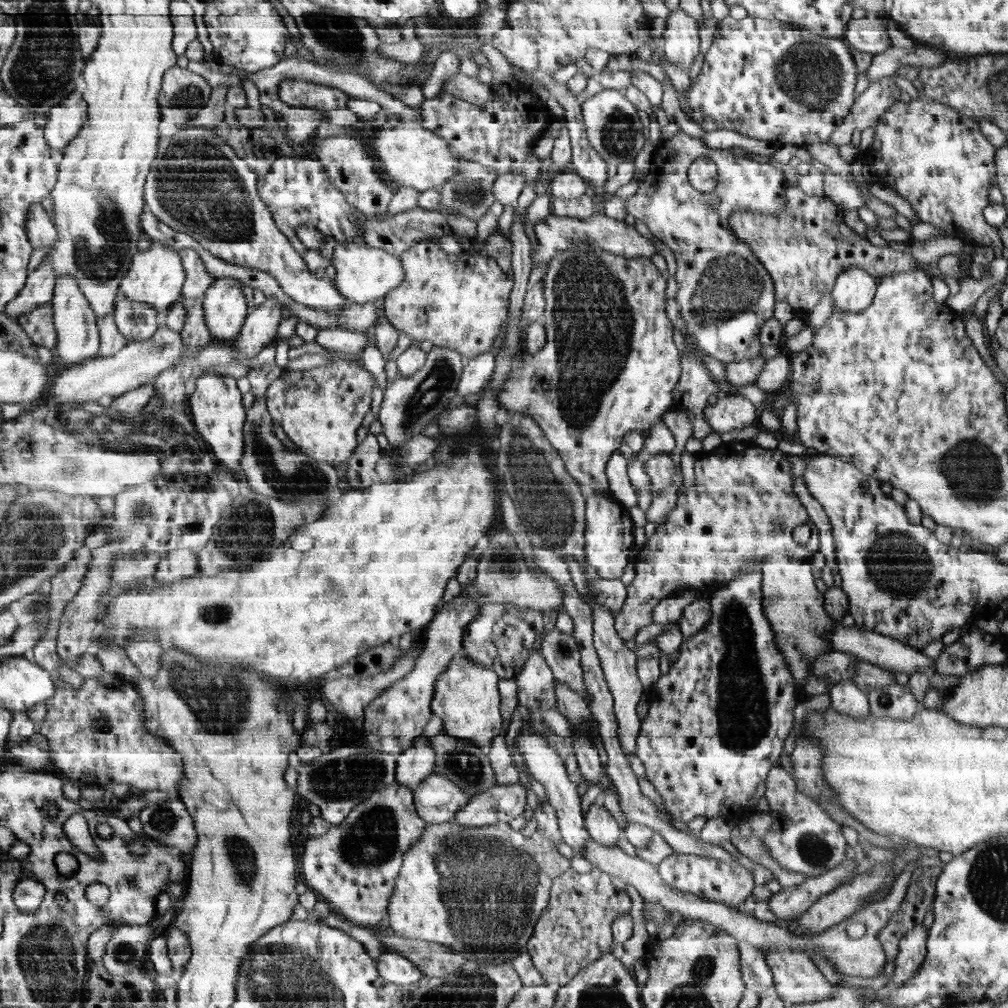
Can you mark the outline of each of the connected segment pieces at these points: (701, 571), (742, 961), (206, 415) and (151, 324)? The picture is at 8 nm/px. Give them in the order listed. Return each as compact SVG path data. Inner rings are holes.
M747 448L727 456L703 456L693 464L693 486L681 486L673 510L667 512L663 524L655 524L653 536L635 558L635 578L627 586L623 612L617 616L617 632L629 646L635 636L653 624L653 608L671 596L695 592L709 598L739 574L743 564L759 564L769 554L783 554L789 560L805 560L819 552L815 528L805 546L791 540L791 530L799 524L809 524L807 510L797 494L789 496L789 476L803 476L807 468L805 456L785 456L777 450ZM789 460L791 474L779 468L779 462Z
M737 942L737 950L739 950L739 972L743 984L757 994L767 986L773 986L773 976L769 972L765 956L755 946L749 946L745 942Z
M205 374L197 378L197 390L187 398L187 410L195 420L197 430L203 434L203 438L211 444L213 452L217 454L217 464L221 462L229 470L235 470L235 476L241 480L247 480L247 472L243 468L243 458L247 450L245 432L243 426L247 422L247 410L241 402L241 392L237 388L237 380L231 376L219 376L219 374Z
M123 298L117 302L115 318L129 342L147 342L157 334L157 310L151 304Z

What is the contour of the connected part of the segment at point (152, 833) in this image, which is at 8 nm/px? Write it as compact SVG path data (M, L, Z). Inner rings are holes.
M179 798L165 804L145 806L145 810L139 814L139 820L143 824L143 832L149 838L173 846L189 858L199 844L193 816L189 814L187 804Z

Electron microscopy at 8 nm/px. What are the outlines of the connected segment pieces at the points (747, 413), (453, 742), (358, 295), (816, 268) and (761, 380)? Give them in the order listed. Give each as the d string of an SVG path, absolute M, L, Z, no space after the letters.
M727 394L725 398L715 398L713 404L703 410L703 420L721 436L723 432L727 434L731 430L751 426L755 420L755 408L747 398Z
M447 732L441 734L441 736L431 738L431 742L433 742L433 750L437 750L437 768L435 768L435 772L439 776L445 776L445 778L453 780L457 786L463 788L463 792L467 792L467 796L477 798L477 796L481 796L481 794L485 794L485 792L499 786L497 784L497 772L493 770L489 756L481 748L471 746L465 740L453 738Z
M343 244L335 250L333 264L337 270L337 290L351 304L375 304L379 300L387 300L387 296L397 288L403 288L403 282L407 280L407 266L403 266L403 258L383 248Z
M789 186L785 198L787 204L779 212L763 214L751 210L735 210L729 216L727 226L735 238L741 240L741 244L751 248L763 270L767 270L771 282L775 282L775 300L789 304L795 314L803 314L807 318L813 306L821 302L817 292L811 292L813 286L823 284L833 288L839 274L849 268L867 270L867 274L877 280L915 270L913 260L903 252L877 248L875 244L869 244L869 240L863 242L863 238L853 230L849 230L847 238L849 226L843 222L843 210L825 196L811 196L797 186Z
M777 354L769 360L765 360L763 368L759 370L757 378L755 378L755 386L759 390L763 390L765 394L775 394L779 392L789 378L789 356L787 354Z

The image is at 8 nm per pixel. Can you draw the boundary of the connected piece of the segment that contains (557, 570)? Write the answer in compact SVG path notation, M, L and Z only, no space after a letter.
M535 548L535 558L541 562L541 568L543 572L547 572L549 576L553 576L559 584L559 588L563 590L565 594L565 604L563 604L563 610L569 612L573 618L575 618L575 632L573 636L577 638L579 646L581 646L581 656L583 656L583 670L585 670L585 684L587 684L587 700L589 700L589 706L595 714L595 720L599 724L599 736L603 740L603 746L605 746L605 752L609 756L609 764L607 764L607 772L611 776L611 780L615 782L615 786L619 788L619 808L621 808L621 814L625 818L627 824L639 824L639 826L645 826L655 834L663 836L663 840L667 842L667 846L673 850L673 854L697 854L697 856L703 856L703 858L715 858L717 862L731 862L733 858L729 856L727 850L723 850L721 846L713 846L713 844L705 844L701 840L695 840L695 838L689 838L681 832L677 832L673 826L669 826L667 822L661 820L657 808L645 798L641 796L641 790L639 790L639 780L633 776L633 770L627 766L627 760L623 756L623 750L621 750L621 740L619 740L619 718L617 718L617 712L615 712L615 696L609 688L609 682L607 682L607 676L605 676L605 670L603 670L603 662L601 662L601 656L597 652L597 646L595 646L595 614L593 614L593 608L591 604L583 598L583 594L579 592L575 580L573 580L573 574L571 574L571 564L557 556L555 552L551 550L537 550Z

